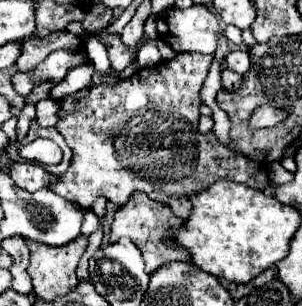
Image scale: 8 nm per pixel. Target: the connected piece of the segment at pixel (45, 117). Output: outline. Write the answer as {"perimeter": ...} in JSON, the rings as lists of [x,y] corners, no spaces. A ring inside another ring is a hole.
{"perimeter":[[[44,99],[36,105],[36,121],[40,127],[53,127],[59,121],[60,105],[56,100]]]}

